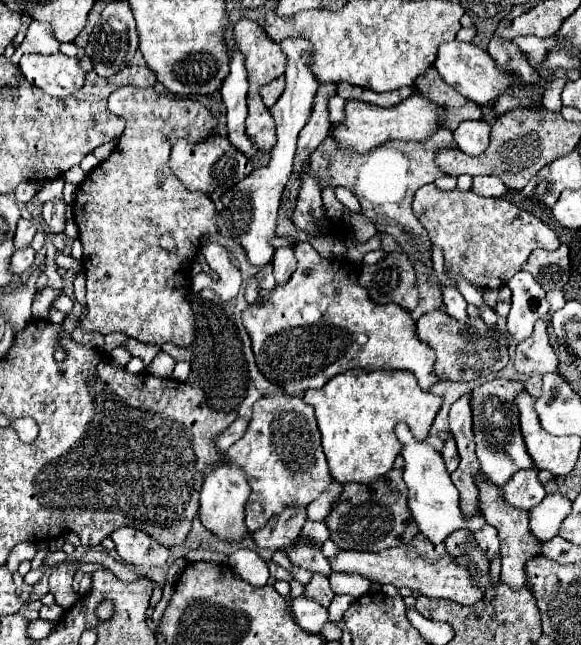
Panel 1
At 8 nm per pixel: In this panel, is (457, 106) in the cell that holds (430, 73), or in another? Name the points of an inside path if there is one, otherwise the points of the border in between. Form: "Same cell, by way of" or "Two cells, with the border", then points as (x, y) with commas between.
Same cell, by way of (438, 94)

